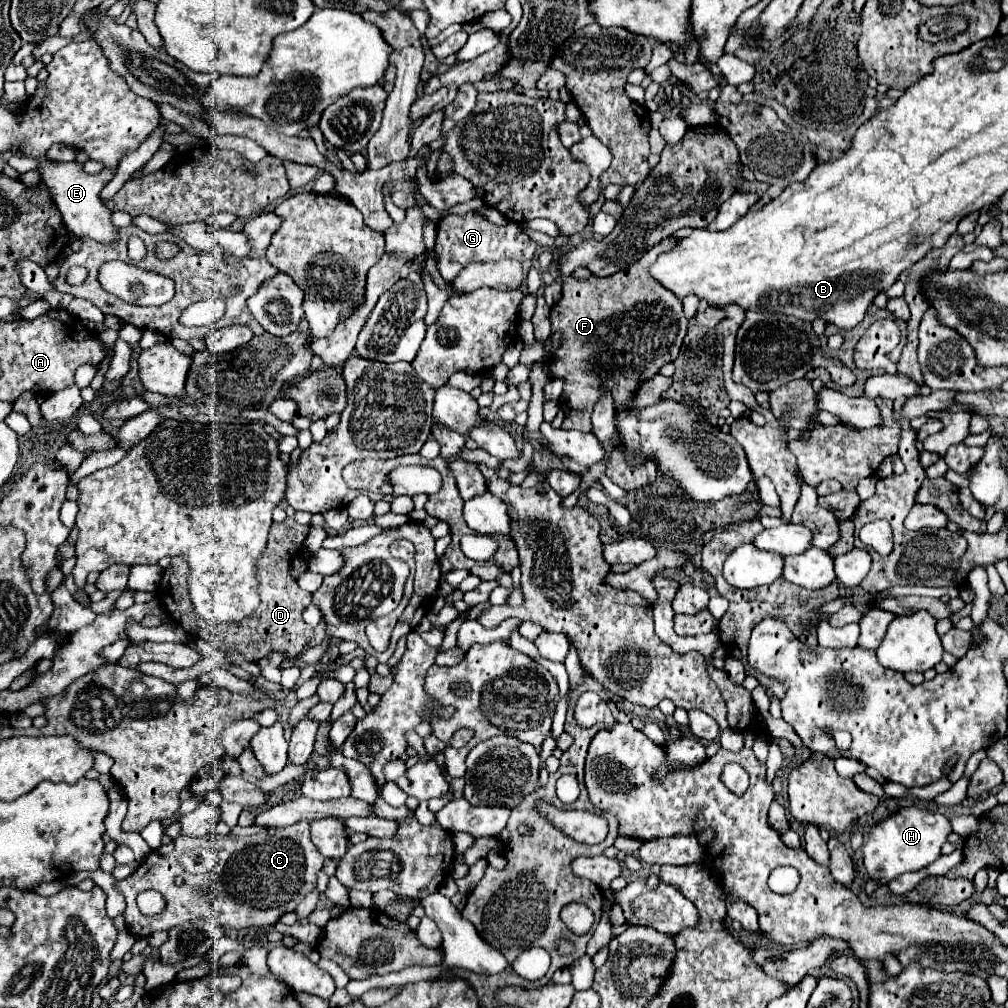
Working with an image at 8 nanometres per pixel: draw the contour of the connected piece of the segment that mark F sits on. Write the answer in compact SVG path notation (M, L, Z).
M668 237L660 241L640 261L636 261L636 265L630 265L628 269L614 273L610 277L592 275L590 279L580 281L574 275L570 275L562 281L564 285L562 299L552 307L550 321L552 321L552 329L564 329L564 345L556 351L556 357L550 359L550 375L566 379L564 393L568 401L564 409L566 413L562 423L564 429L590 431L590 413L598 399L598 389L602 385L606 385L612 391L616 409L624 409L628 407L632 393L640 387L642 381L654 377L664 363L674 361L678 357L688 327L688 319L682 309L682 299L670 293L650 275L650 267L658 259L658 255L670 251L678 241L680 239L676 237Z

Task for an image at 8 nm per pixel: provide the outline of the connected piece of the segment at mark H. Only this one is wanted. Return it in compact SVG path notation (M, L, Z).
M904 807L890 819L884 819L882 823L874 825L866 841L862 845L864 853L864 867L870 875L870 879L878 881L880 885L888 885L892 879L910 873L920 871L942 857L942 845L948 841L948 835L952 833L950 819L942 813L932 813L918 807Z

